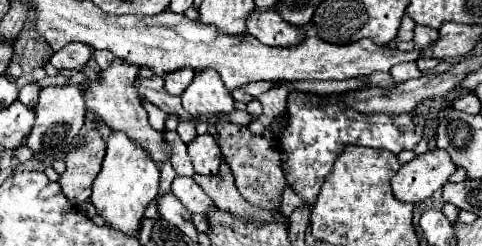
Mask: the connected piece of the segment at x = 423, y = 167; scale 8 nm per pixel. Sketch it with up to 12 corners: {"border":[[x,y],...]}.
{"border":[[444,149],[426,151],[392,177],[400,201],[440,189],[456,165]]}

